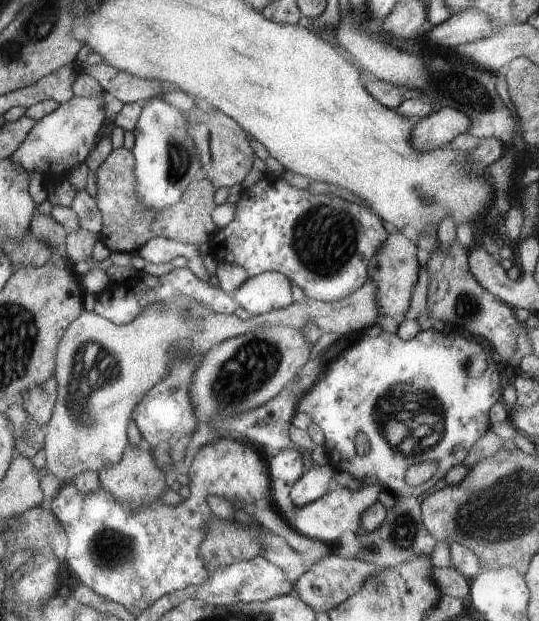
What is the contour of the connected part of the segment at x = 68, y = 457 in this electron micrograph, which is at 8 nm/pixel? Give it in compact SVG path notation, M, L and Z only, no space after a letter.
M367 278L367 282L359 290L355 290L355 294L349 294L347 298L343 298L339 302L317 302L313 298L303 298L301 302L291 302L285 308L271 310L261 316L251 316L249 320L239 320L235 316L217 314L217 312L209 310L207 306L203 306L201 302L195 302L185 296L177 296L171 302L151 304L137 318L133 318L131 322L127 322L123 326L115 326L113 322L105 320L103 316L83 310L83 314L79 314L79 318L75 318L75 322L71 322L71 326L65 330L65 334L57 346L57 366L55 366L55 376L53 376L57 382L57 402L55 402L51 418L45 426L45 446L43 446L45 468L43 468L43 472L57 476L61 480L61 484L69 484L81 472L91 470L91 472L99 474L99 470L103 466L115 464L121 458L125 446L129 446L125 430L129 426L129 420L133 418L133 410L143 402L143 398L149 390L153 390L159 382L163 382L163 378L171 372L175 362L189 360L193 356L205 356L209 350L213 350L221 342L259 332L267 326L281 326L281 328L291 328L297 332L303 332L305 324L313 322L319 330L323 330L323 334L331 332L341 338L351 338L351 336L355 338L355 336L363 334L367 328L371 328L375 324L375 320L379 318L379 306L375 304L375 292L377 292L375 284L371 282L371 278Z

